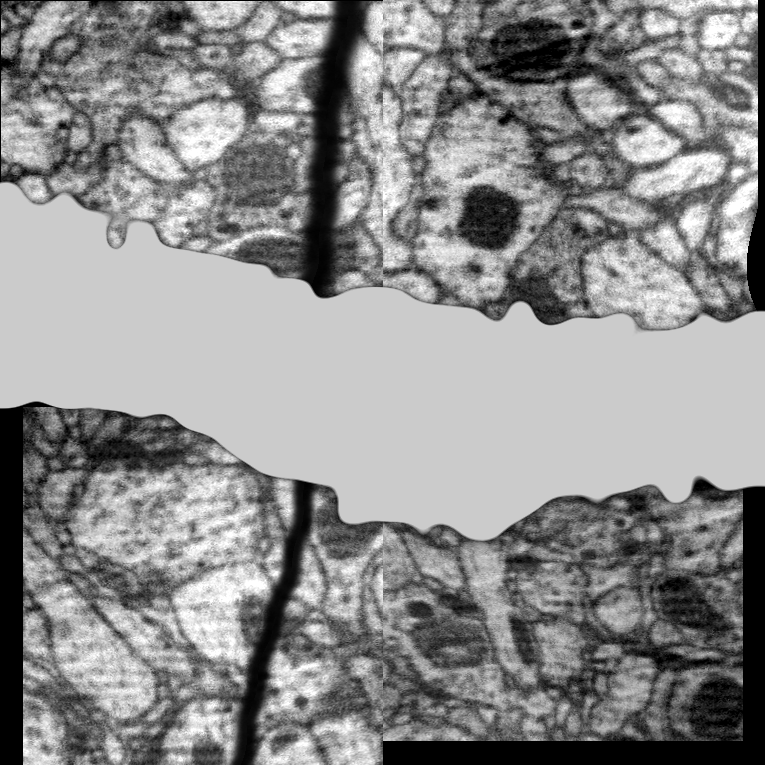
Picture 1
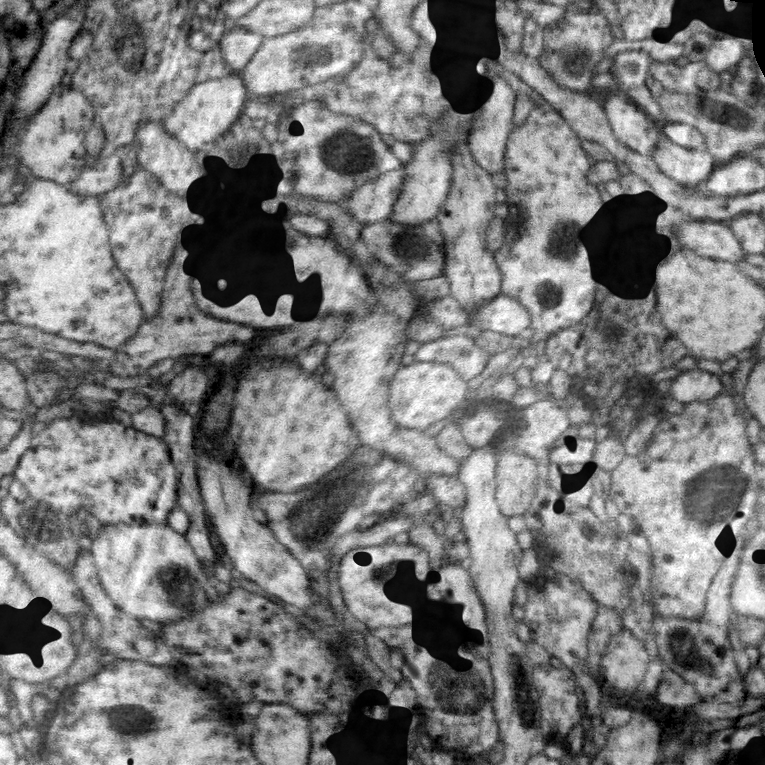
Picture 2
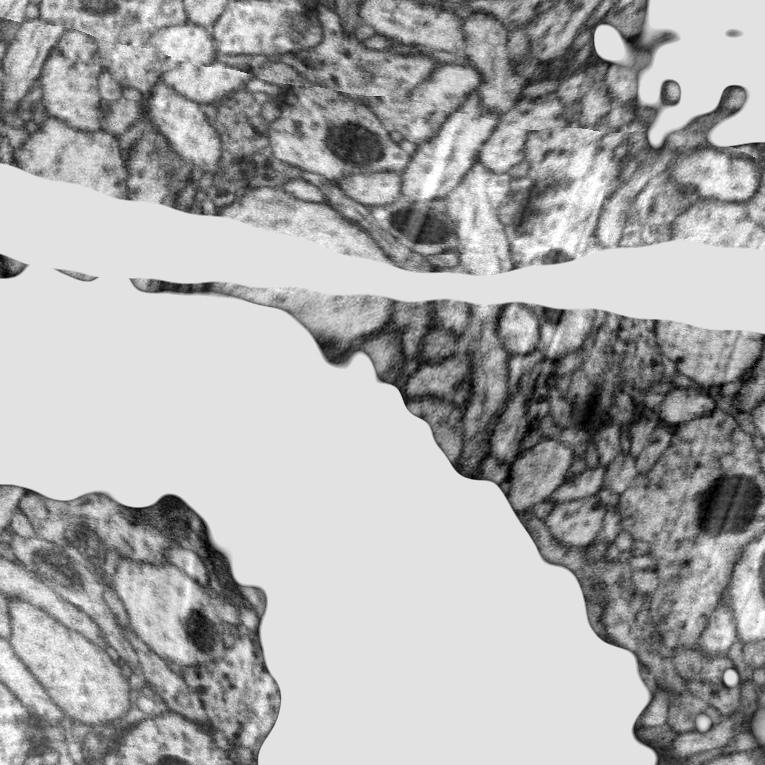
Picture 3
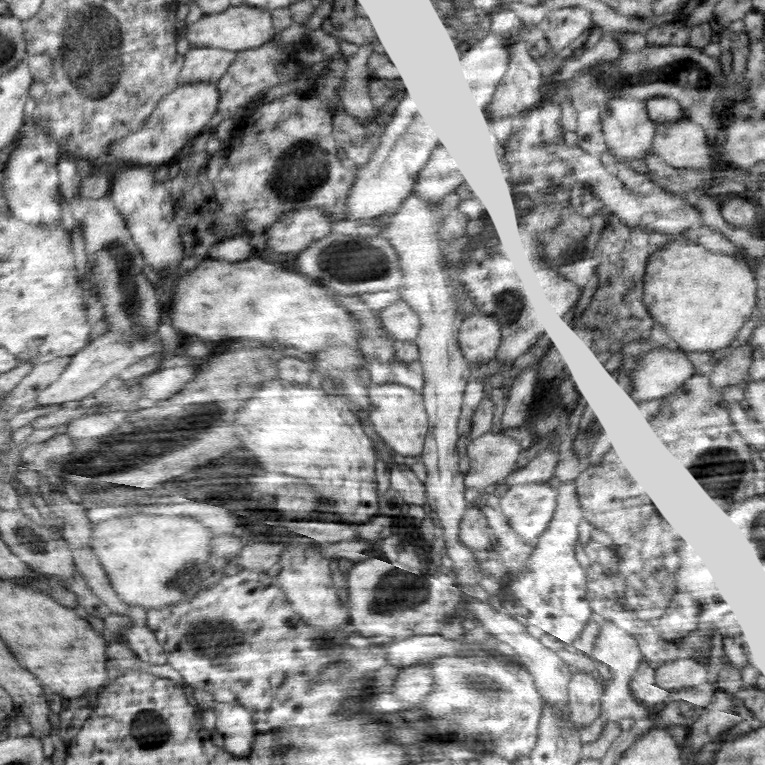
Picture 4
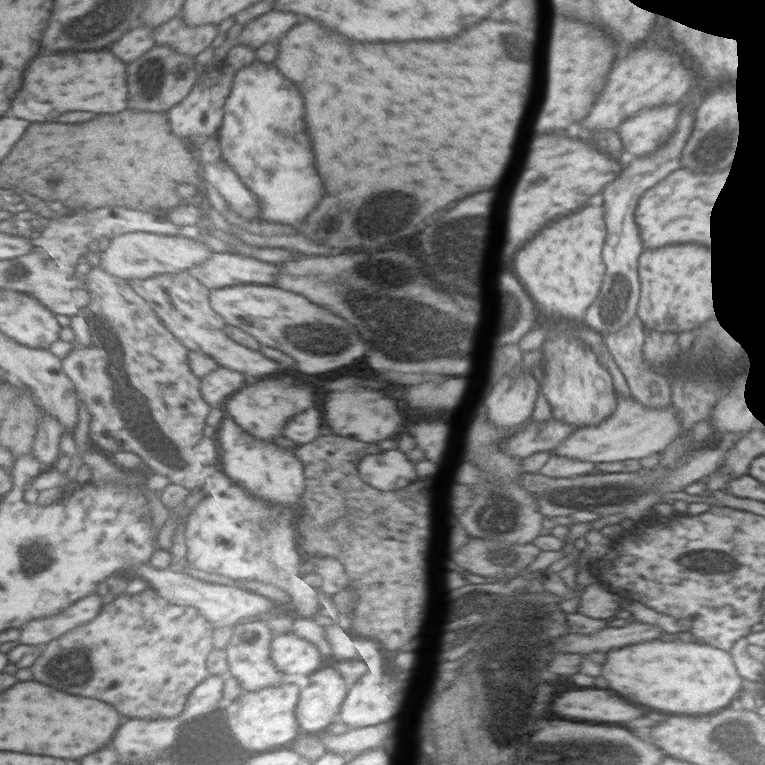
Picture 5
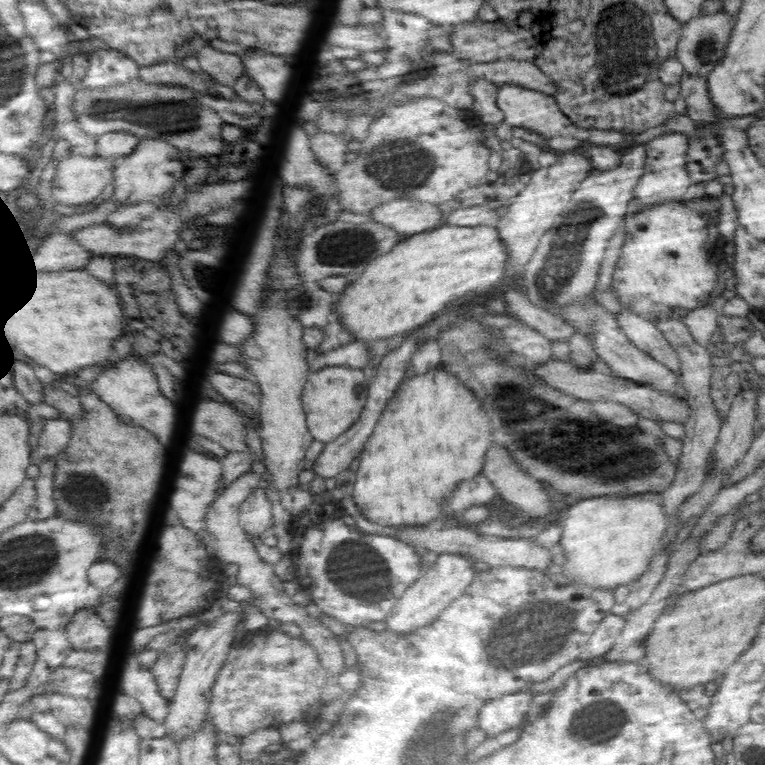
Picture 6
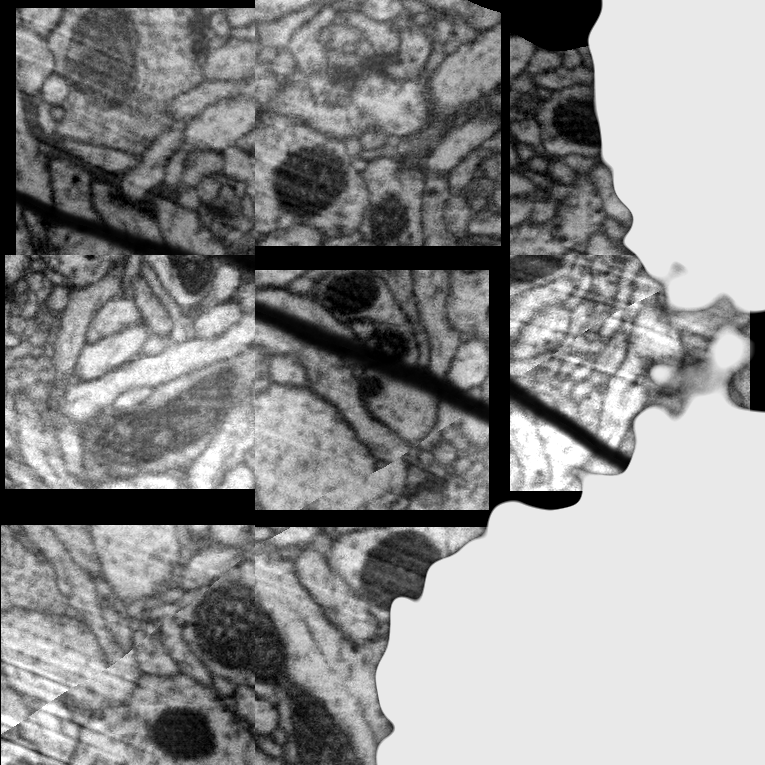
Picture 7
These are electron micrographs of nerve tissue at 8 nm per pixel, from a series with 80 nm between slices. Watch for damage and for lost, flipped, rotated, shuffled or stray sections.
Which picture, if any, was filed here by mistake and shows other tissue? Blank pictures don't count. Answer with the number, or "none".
5

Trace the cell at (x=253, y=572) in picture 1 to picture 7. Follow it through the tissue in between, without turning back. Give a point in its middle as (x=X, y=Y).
(x=138, y=549)

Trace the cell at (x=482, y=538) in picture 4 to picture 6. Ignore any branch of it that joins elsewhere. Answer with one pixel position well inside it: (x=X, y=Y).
(x=255, y=513)

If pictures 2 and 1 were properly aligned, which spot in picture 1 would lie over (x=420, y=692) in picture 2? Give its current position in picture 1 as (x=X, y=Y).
(x=407, y=652)

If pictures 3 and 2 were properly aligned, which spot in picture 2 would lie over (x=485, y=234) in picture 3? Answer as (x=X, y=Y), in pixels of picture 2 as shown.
(x=476, y=252)

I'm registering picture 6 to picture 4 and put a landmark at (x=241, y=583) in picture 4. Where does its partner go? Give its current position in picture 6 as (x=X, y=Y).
(x=516, y=583)

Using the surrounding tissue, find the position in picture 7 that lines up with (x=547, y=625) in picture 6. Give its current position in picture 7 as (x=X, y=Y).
(x=225, y=625)

